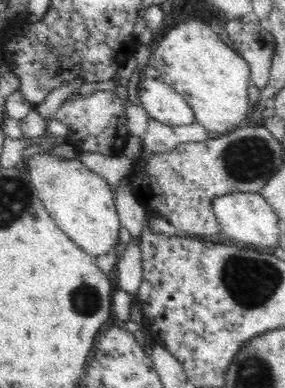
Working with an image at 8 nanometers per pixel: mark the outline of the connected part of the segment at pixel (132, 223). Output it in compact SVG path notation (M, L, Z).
M129 176L120 181L114 192L114 202L116 202L116 211L122 227L126 227L130 235L140 242L142 237L142 227L144 227L145 209L138 203L137 198L131 192Z

